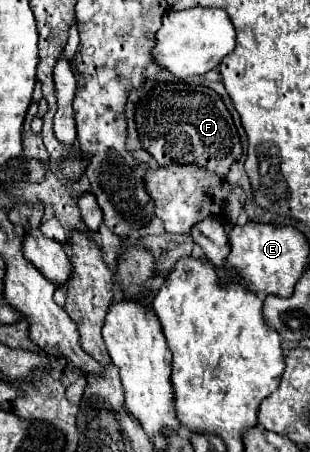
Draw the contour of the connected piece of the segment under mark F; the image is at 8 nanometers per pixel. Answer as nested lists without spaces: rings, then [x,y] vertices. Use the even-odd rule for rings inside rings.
[[[158,67],[152,81],[146,77],[144,83],[128,93],[126,121],[134,117],[140,143],[160,165],[194,163],[202,169],[216,171],[226,177],[230,165],[242,155],[242,141],[238,129],[226,109],[222,97],[210,87],[196,85],[190,81],[176,81],[166,69]]]

